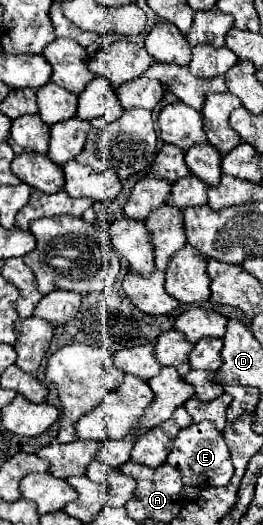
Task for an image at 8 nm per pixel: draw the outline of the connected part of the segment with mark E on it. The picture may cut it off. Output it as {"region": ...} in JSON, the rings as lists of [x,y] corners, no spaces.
{"region":[[[212,422],[190,424],[190,428],[180,430],[176,440],[174,440],[174,448],[168,454],[166,462],[182,472],[184,484],[196,484],[200,488],[224,486],[224,484],[230,482],[230,478],[234,474],[234,466],[232,466],[232,460],[230,460],[228,446],[226,446],[222,434],[216,430],[216,426]]]}

